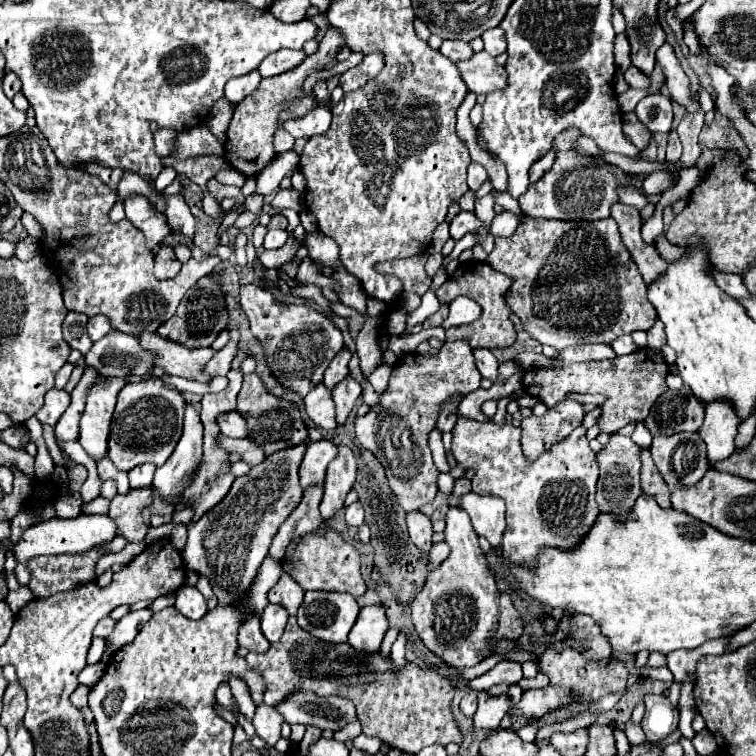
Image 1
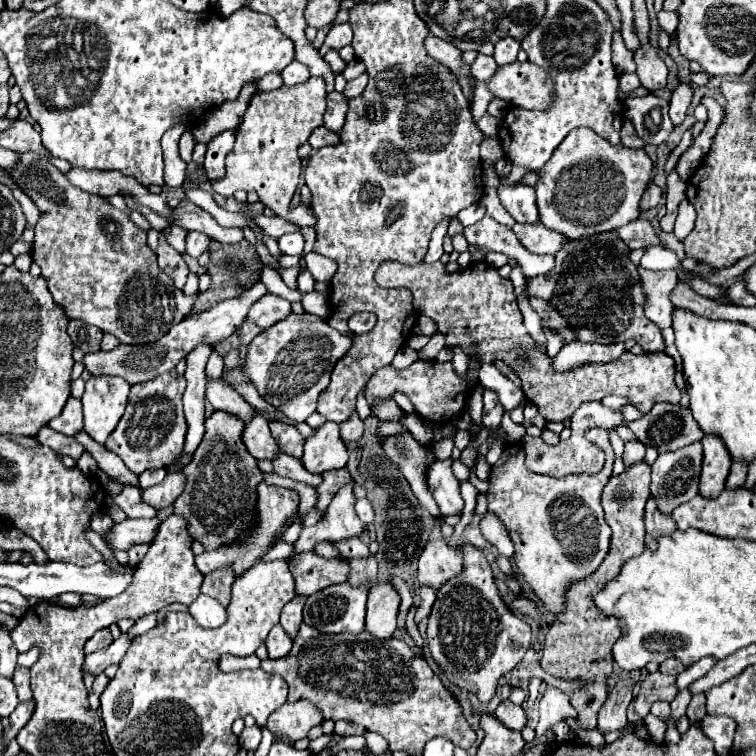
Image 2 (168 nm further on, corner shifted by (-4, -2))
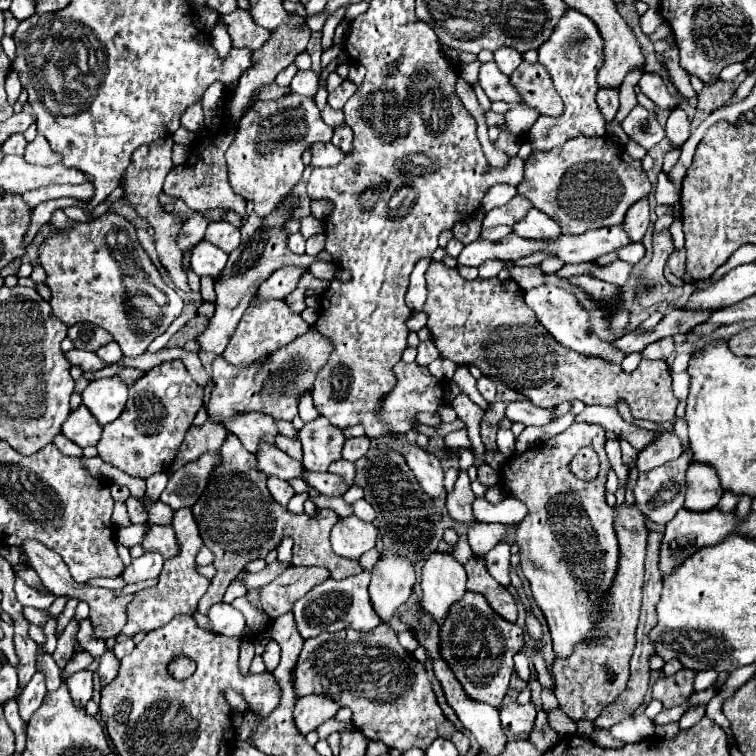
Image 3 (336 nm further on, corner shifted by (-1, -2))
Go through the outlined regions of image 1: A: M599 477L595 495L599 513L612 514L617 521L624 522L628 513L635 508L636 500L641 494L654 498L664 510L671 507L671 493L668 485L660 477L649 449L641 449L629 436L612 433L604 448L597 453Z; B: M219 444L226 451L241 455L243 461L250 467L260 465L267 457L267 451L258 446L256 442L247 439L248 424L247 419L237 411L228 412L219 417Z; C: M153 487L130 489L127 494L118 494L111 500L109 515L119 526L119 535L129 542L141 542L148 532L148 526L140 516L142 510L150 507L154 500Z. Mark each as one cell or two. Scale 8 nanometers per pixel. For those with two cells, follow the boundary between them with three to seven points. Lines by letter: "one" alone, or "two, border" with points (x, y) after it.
A: two, border (641, 449), (639, 456), (639, 483), (643, 493)
B: two, border (221, 433), (227, 437), (246, 438)
C: one

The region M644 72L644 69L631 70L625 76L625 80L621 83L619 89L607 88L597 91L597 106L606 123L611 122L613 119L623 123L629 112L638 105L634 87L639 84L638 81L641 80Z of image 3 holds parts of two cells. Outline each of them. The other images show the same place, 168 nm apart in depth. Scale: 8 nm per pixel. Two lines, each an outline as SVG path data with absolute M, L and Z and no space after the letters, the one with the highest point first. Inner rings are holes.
M644 69L631 70L625 80L621 83L619 90L619 108L615 115L615 120L619 123L623 123L623 120L627 118L629 112L638 105L637 94L635 93L634 87L639 84L641 76L644 73Z
M617 88L600 89L596 94L597 106L606 123L611 122L619 108L619 93Z

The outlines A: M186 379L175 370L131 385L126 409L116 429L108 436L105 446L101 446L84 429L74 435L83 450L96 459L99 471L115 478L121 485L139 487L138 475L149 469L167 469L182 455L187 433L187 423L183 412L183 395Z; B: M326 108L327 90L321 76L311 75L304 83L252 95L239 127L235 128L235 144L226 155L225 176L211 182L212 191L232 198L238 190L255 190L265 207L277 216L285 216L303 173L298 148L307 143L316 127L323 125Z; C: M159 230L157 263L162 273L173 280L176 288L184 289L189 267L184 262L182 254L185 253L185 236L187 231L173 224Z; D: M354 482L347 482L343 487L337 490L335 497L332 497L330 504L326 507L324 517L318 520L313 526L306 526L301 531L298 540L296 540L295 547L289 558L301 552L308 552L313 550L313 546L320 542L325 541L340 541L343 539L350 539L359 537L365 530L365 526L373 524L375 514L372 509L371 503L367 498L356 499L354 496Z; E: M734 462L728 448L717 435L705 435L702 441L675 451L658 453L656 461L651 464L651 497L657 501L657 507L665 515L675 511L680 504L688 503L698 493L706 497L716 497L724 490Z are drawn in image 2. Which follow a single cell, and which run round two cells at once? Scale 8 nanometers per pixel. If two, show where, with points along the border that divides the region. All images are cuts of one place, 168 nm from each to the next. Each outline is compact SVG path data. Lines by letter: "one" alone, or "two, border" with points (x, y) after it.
A: two, border (104, 447), (113, 451), (137, 475)
B: one
C: two, border (160, 234), (170, 244), (181, 254)
D: two, border (356, 499), (354, 502), (355, 514), (365, 525)
E: two, border (701, 441), (703, 458), (699, 476), (699, 492)

